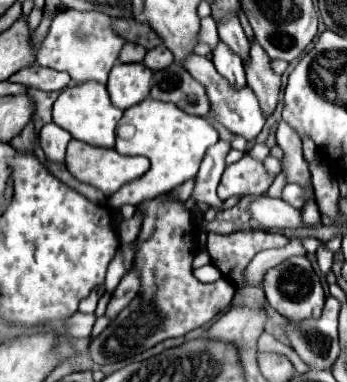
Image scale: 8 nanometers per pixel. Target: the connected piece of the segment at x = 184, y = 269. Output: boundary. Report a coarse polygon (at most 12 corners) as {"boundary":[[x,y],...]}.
{"boundary":[[143,202],[141,290],[97,338],[99,366],[211,322],[223,277],[193,276],[195,224],[181,202]]}

